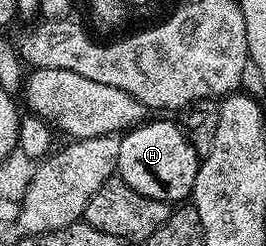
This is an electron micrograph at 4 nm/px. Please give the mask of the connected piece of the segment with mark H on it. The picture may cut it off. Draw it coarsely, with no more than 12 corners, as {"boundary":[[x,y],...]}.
{"boundary":[[155,119],[121,138],[118,178],[179,205],[201,156],[178,122]]}

